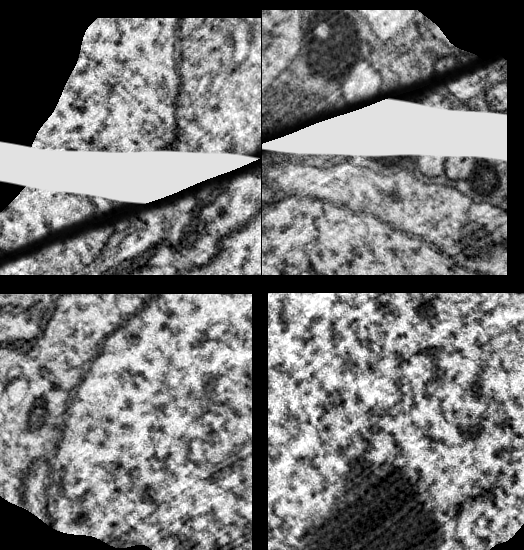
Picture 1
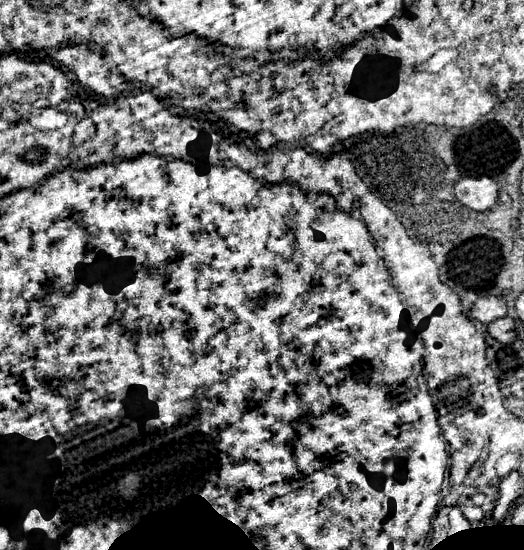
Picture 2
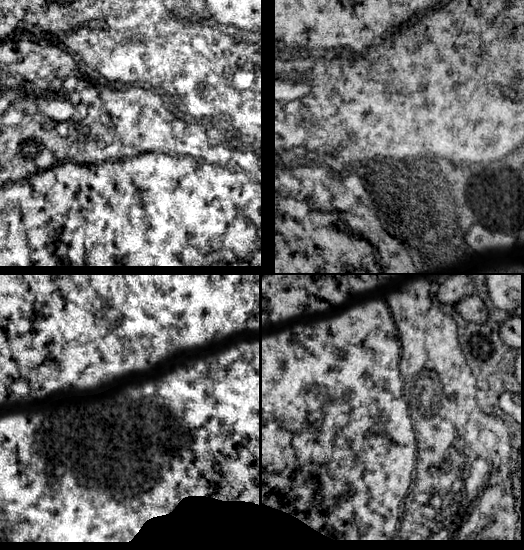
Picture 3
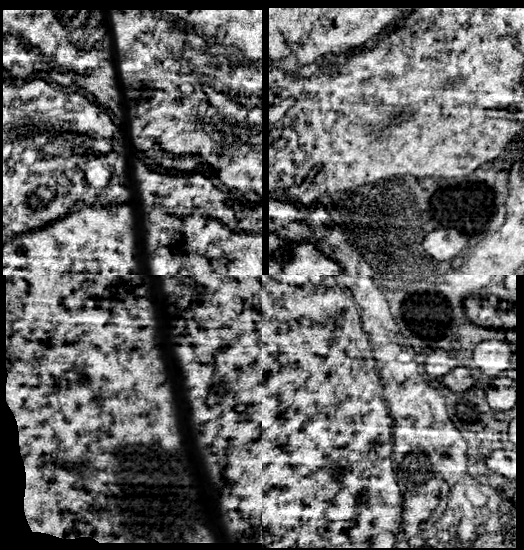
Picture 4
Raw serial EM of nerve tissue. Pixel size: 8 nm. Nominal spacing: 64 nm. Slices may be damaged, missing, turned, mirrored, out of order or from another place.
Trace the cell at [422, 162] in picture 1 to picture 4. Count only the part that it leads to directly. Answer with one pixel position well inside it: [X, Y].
[439, 365]

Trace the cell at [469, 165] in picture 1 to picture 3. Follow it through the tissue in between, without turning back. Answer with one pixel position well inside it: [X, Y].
[473, 309]

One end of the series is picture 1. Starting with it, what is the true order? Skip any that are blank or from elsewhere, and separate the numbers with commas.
1, 2, 3, 4

